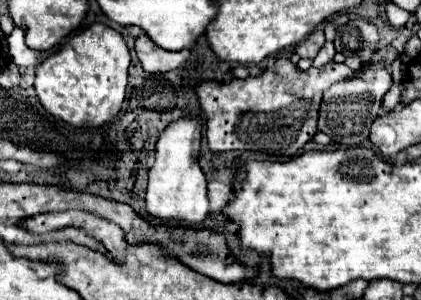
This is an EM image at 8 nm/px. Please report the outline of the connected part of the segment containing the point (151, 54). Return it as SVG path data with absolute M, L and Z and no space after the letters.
M140 34L136 38L136 54L142 64L142 68L148 74L164 74L168 70L178 68L184 64L190 56L190 50L178 50L178 52L168 52L160 46L156 46L146 34Z

